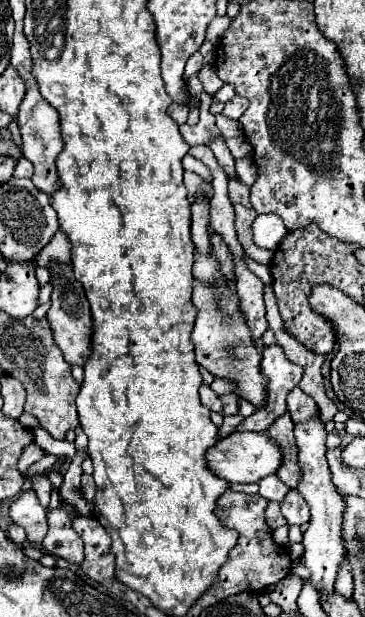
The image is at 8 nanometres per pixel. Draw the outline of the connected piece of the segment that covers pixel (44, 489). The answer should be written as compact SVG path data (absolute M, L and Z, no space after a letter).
M35 475L31 479L33 487L35 487L35 493L39 497L39 503L43 507L49 507L49 495L51 495L51 481L47 477L41 477L41 475Z

